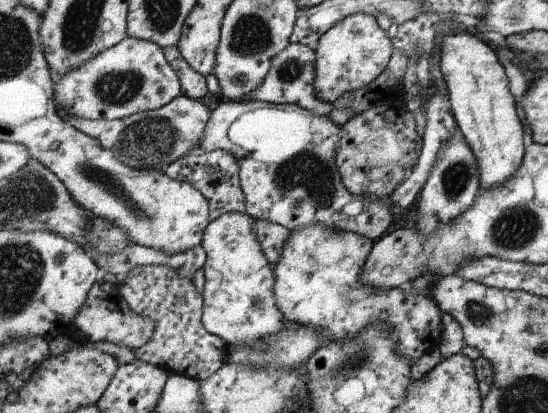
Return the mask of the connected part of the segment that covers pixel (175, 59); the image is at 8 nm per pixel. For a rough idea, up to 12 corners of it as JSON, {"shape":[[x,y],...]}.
{"shape":[[179,46],[165,55],[178,73],[182,95],[208,96],[205,76],[190,66]]}

